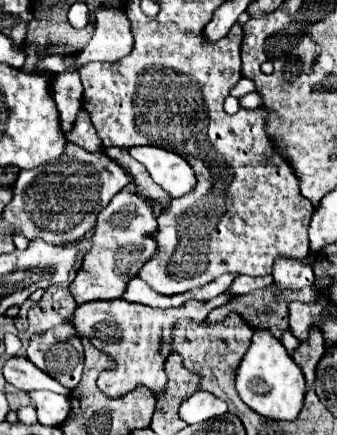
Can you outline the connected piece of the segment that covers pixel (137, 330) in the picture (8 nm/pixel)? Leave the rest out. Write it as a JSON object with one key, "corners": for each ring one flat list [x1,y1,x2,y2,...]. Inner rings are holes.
{"corners":[[237,275,231,287,221,293,215,299,209,301,197,301,189,299,181,307,173,309,153,309,139,303,129,303,123,299,115,301,89,301,87,305,79,305,73,313,71,321,79,329,79,335,87,337,97,349,105,351,113,357,115,369,103,371,97,385,107,397,121,397,123,393,129,393,131,389,139,385,147,385,153,393,159,393,163,385,167,383,167,375,163,371,163,361,171,353,171,331,179,319,193,319,195,323,203,321,211,309,227,303,231,297,251,293,255,289,267,289,271,285,273,277,249,277,249,275]]}

